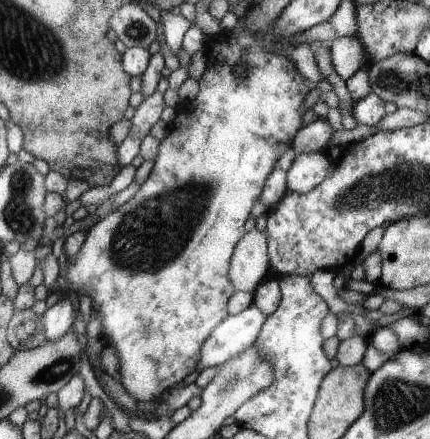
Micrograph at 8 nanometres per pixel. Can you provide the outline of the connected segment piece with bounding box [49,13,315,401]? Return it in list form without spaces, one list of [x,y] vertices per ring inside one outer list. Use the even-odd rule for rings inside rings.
[[[248,13],[243,17],[238,16],[237,25],[227,31],[222,31],[218,35],[210,35],[205,39],[205,46],[203,50],[206,52],[208,59],[206,72],[198,81],[199,92],[194,100],[180,101],[176,107],[177,112],[175,119],[170,127],[171,133],[160,141],[158,147],[158,154],[154,159],[154,166],[148,174],[148,178],[140,186],[139,190],[128,200],[124,205],[120,206],[118,210],[110,211],[101,220],[98,220],[94,225],[87,229],[85,234],[86,240],[80,248],[80,252],[76,256],[72,256],[70,262],[66,261],[66,274],[56,279],[55,286],[49,293],[58,289],[63,298],[68,298],[70,292],[74,294],[90,294],[88,298],[92,298],[92,306],[94,312],[100,316],[102,322],[102,334],[108,343],[116,347],[118,352],[118,360],[120,360],[120,380],[123,387],[132,396],[134,400],[148,401],[158,399],[162,392],[168,388],[174,387],[179,382],[182,382],[188,374],[194,372],[198,368],[198,362],[201,360],[201,348],[206,341],[209,340],[210,334],[213,330],[221,324],[228,316],[226,304],[230,300],[230,296],[234,294],[235,290],[233,283],[230,282],[229,268],[233,258],[233,253],[236,252],[237,242],[241,240],[242,236],[246,234],[244,230],[244,222],[250,216],[250,210],[254,206],[254,198],[258,200],[262,188],[264,188],[264,180],[270,176],[276,160],[284,154],[284,150],[290,146],[290,140],[293,140],[302,128],[302,112],[300,106],[304,102],[304,96],[308,96],[308,92],[315,86],[312,82],[294,66],[294,62],[285,54],[292,52],[296,46],[300,44],[293,44],[295,36],[290,38],[282,38],[278,40],[276,28],[276,18],[273,20],[265,32],[252,32],[246,28],[245,21]],[[281,43],[283,51],[276,52],[272,46]],[[242,66],[246,68],[245,76],[236,77],[235,67]]]

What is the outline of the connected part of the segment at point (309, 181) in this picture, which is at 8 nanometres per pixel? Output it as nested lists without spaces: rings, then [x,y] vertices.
[[[327,152],[318,154],[300,154],[287,171],[287,190],[308,194],[320,186],[332,171],[331,160]]]

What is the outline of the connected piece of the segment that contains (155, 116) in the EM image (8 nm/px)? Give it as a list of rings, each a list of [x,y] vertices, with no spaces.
[[[159,91],[154,92],[150,98],[145,98],[140,105],[135,108],[135,114],[131,118],[131,129],[129,134],[142,140],[151,134],[151,128],[160,120],[162,110],[166,108],[164,95]]]

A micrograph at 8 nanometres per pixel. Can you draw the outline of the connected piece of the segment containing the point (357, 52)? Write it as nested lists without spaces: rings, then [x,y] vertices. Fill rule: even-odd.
[[[357,35],[336,37],[330,43],[329,53],[334,70],[345,82],[370,62]]]

